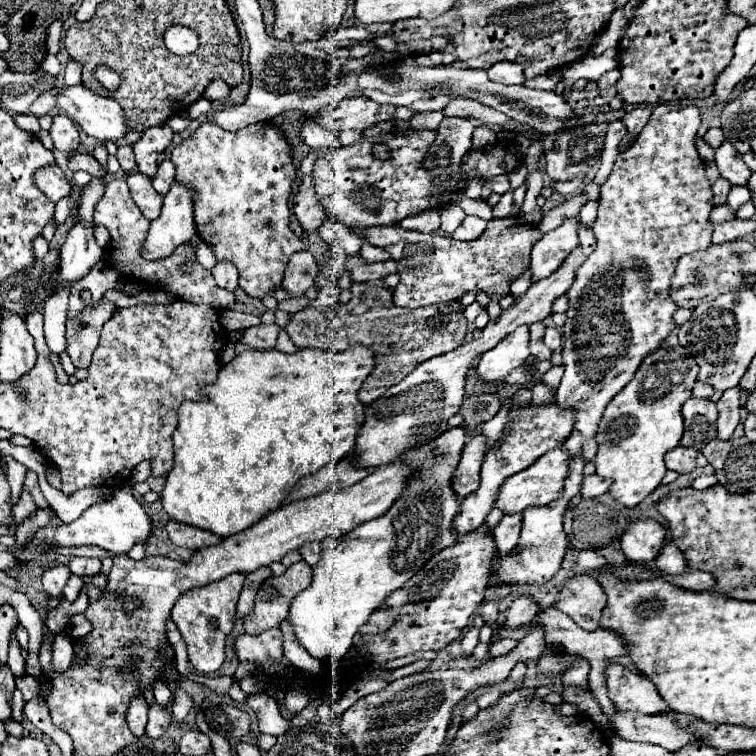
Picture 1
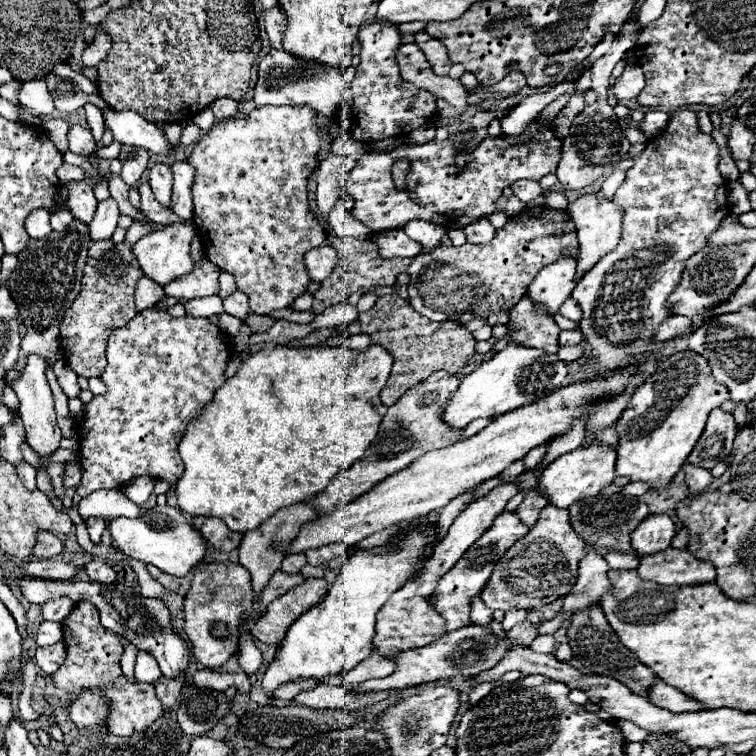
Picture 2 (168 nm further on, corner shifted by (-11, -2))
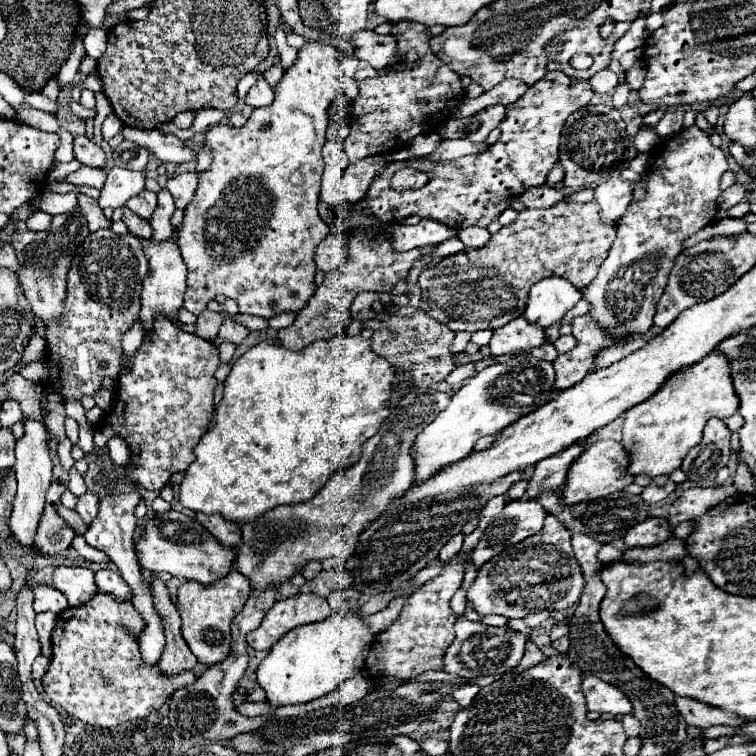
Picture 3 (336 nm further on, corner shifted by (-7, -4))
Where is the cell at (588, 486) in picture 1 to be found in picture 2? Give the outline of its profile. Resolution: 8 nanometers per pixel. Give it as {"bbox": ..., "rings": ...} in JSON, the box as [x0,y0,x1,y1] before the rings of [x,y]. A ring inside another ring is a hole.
{"bbox":[623,482,651,498],"rings":[[[629,482],[629,484],[623,488],[623,494],[625,494],[625,496],[635,496],[635,498],[641,498],[647,490],[651,490],[651,488],[647,488],[647,484]]]}

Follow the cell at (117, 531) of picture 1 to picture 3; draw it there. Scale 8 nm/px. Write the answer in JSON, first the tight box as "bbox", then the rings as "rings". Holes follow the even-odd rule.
{"bbox":[135,510,235,584],"rings":[[[169,510],[165,514],[155,514],[153,520],[145,524],[143,534],[135,540],[135,552],[141,568],[157,574],[169,572],[175,578],[199,580],[201,584],[213,584],[221,574],[227,574],[233,568],[235,550],[223,548],[211,538],[211,534],[195,522],[195,518]]]}

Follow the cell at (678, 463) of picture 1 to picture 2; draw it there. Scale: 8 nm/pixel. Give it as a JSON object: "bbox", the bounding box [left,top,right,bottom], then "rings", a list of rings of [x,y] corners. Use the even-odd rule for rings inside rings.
{"bbox":[685,464,715,496],"rings":[[[685,464],[685,484],[689,488],[689,496],[699,496],[701,492],[707,490],[707,486],[711,486],[715,480],[711,476],[709,470],[693,466],[693,464]]]}

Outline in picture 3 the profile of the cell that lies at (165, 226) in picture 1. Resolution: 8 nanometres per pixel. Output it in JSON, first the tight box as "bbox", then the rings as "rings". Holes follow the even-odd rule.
{"bbox":[139,238,187,330],"rings":[[[139,238],[143,244],[143,252],[149,262],[149,272],[143,280],[143,292],[141,292],[141,320],[145,324],[145,330],[151,328],[155,314],[163,314],[167,318],[177,318],[177,310],[183,306],[183,294],[187,290],[187,266],[181,258],[177,240],[165,240],[157,242],[151,238]]]}

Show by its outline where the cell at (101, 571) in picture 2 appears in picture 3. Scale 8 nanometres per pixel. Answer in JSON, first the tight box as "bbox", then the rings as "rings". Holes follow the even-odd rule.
{"bbox":[95,570,131,600],"rings":[[[97,570],[95,582],[101,592],[107,592],[107,594],[111,594],[115,598],[123,598],[123,600],[131,598],[131,590],[127,590],[127,584],[115,570]]]}

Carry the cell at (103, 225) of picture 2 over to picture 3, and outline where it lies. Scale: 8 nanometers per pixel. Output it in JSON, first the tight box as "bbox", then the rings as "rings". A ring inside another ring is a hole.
{"bbox":[97,166,145,210],"rings":[[[113,166],[107,174],[107,182],[105,182],[97,202],[101,208],[115,210],[117,206],[125,206],[125,202],[133,194],[139,194],[143,188],[145,188],[145,174],[143,172],[131,172],[131,170]]]}

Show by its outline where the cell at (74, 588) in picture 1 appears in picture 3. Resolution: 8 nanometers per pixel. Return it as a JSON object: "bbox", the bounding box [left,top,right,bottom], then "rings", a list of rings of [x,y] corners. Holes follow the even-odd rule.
{"bbox":[41,592,197,728],"rings":[[[97,592],[95,598],[91,598],[87,604],[63,610],[57,618],[57,626],[51,636],[53,642],[51,666],[47,674],[41,678],[43,690],[53,704],[59,704],[67,714],[99,728],[115,728],[119,724],[145,718],[157,712],[175,690],[185,688],[197,680],[193,672],[183,672],[177,674],[175,678],[167,678],[159,674],[157,666],[139,664],[137,638],[123,634],[123,630],[117,628],[117,622],[119,626],[131,626],[131,630],[143,630],[143,618],[139,618],[139,612],[131,606],[131,602],[119,602],[117,606],[117,602],[103,592]]]}

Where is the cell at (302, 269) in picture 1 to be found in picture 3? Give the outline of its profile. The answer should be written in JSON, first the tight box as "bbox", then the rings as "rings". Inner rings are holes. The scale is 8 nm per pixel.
{"bbox":[315,236,347,272],"rings":[[[327,236],[315,250],[315,266],[321,272],[337,270],[347,258],[347,244],[339,236]]]}

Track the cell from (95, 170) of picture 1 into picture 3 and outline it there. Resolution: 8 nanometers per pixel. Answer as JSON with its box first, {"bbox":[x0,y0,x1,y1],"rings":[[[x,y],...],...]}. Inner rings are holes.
{"bbox":[123,206,153,238],"rings":[[[123,206],[123,222],[129,226],[131,234],[141,236],[141,238],[151,238],[153,236],[153,228],[147,220],[139,218],[135,212],[131,212],[127,206]]]}

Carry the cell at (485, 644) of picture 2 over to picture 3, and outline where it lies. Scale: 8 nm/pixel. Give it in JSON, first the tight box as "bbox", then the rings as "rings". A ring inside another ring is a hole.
{"bbox":[445,592,527,678],"rings":[[[457,592],[451,600],[451,608],[457,616],[455,620],[455,640],[451,642],[451,648],[447,652],[447,666],[445,670],[451,674],[459,674],[463,678],[477,678],[477,676],[489,676],[489,674],[499,674],[511,670],[511,666],[517,666],[521,660],[521,654],[527,644],[527,636],[523,632],[517,632],[509,626],[495,628],[487,626],[483,622],[469,622],[463,612],[465,612],[465,592]]]}

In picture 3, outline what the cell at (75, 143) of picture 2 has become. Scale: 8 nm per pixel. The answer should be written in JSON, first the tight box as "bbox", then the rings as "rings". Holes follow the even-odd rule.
{"bbox":[73,134,105,168],"rings":[[[85,134],[77,136],[73,140],[75,146],[75,158],[85,164],[85,166],[93,166],[93,168],[103,168],[105,166],[105,152],[101,150],[99,144],[95,144],[93,140],[89,140]]]}

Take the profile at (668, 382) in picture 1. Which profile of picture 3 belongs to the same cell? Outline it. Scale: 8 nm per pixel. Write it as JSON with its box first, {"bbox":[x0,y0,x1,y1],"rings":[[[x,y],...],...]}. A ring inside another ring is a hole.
{"bbox":[623,352,739,476],"rings":[[[711,352],[703,360],[685,366],[671,374],[663,386],[645,402],[631,406],[623,418],[623,448],[629,454],[627,474],[637,476],[661,476],[677,470],[687,452],[701,442],[703,428],[711,416],[727,418],[737,412],[739,398],[733,392],[727,358]]]}

